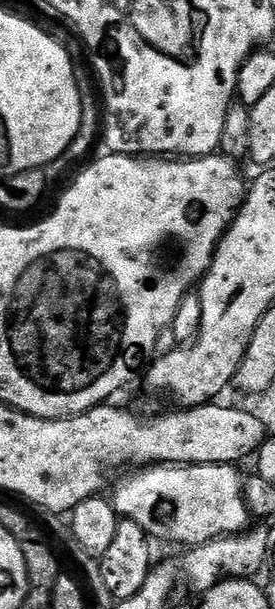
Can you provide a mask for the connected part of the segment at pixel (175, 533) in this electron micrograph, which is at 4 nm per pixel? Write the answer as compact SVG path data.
M151 465L141 471L131 472L134 473L131 477L126 477L118 486L113 486L114 509L119 518L140 523L147 537L175 541L183 547L206 545L227 535L244 534L252 518L242 490L244 477L236 470L234 465Z

